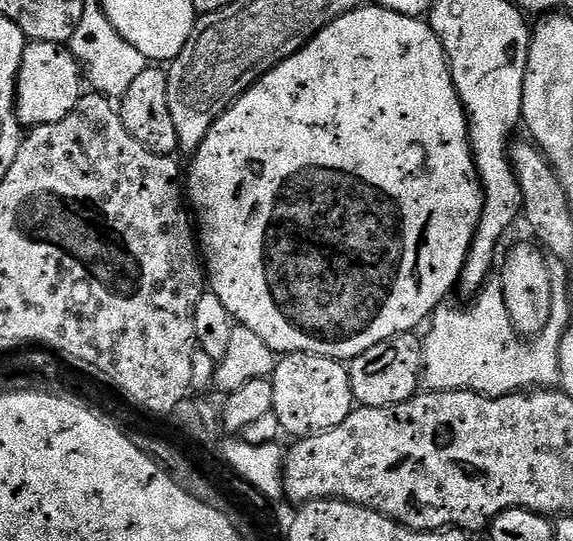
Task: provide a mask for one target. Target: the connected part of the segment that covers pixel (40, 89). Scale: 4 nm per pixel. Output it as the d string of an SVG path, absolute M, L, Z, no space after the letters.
M37 40L25 43L22 66L16 79L16 117L21 125L34 129L50 122L62 122L62 118L78 106L85 88L80 61L68 44Z

